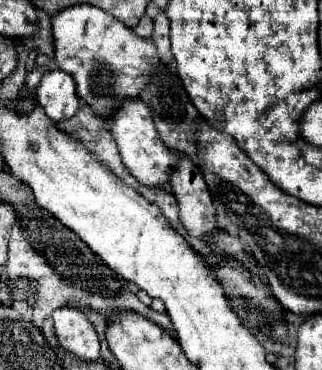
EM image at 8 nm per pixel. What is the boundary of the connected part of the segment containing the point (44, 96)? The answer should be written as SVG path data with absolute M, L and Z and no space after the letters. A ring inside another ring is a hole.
M60 69L46 71L40 79L34 95L36 95L38 105L56 123L74 117L80 107L74 79Z

